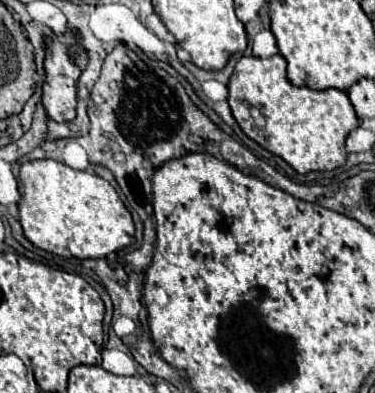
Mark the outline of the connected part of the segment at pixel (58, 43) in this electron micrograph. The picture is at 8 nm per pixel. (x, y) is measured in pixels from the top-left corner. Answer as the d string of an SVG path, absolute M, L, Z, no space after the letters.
M67 27L61 35L45 35L45 83L43 83L43 107L47 111L47 117L51 117L57 123L67 123L75 119L75 105L77 105L77 79L81 77L81 71L85 71L85 63L89 61L89 55L85 47L79 41L81 33L77 29Z

